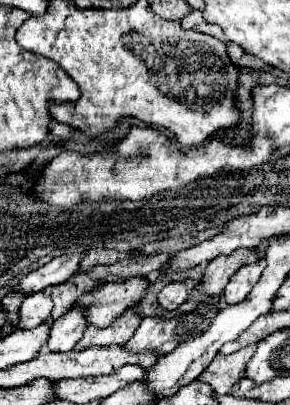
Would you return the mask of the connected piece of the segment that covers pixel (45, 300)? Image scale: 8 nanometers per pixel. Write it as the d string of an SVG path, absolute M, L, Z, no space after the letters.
M45 292L29 294L21 304L21 322L19 328L35 328L51 316L53 298Z

